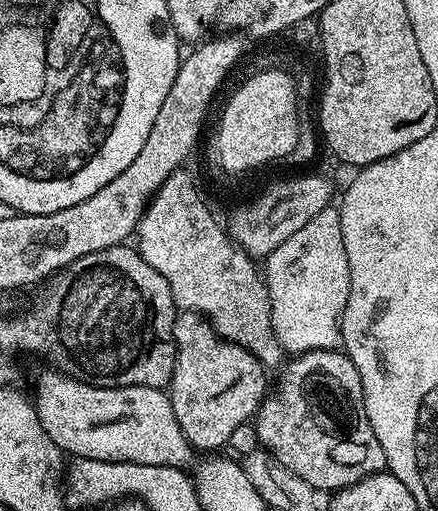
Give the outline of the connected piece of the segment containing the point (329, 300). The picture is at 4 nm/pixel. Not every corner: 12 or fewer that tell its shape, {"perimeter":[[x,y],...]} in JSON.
{"perimeter":[[340,209],[264,259],[290,355],[341,346],[349,295]]}

